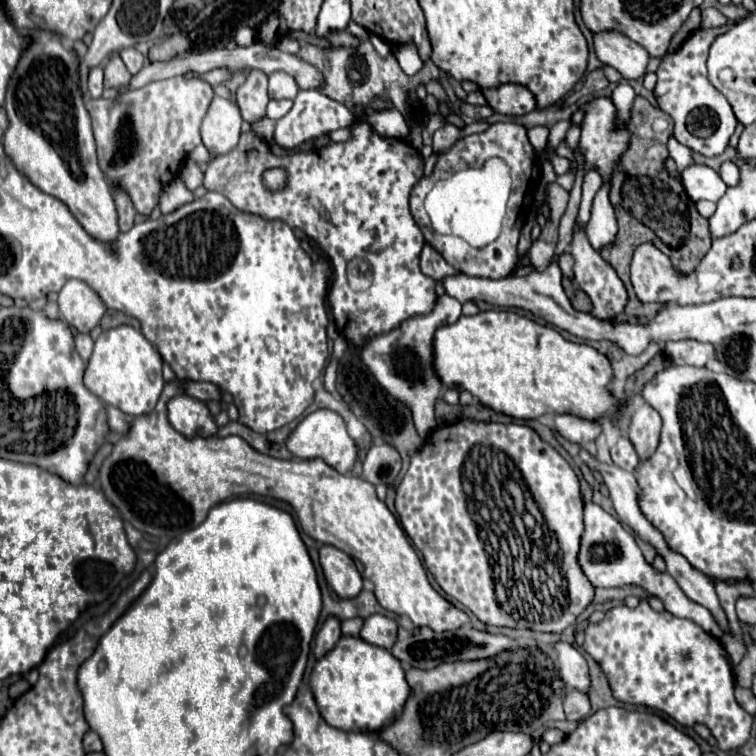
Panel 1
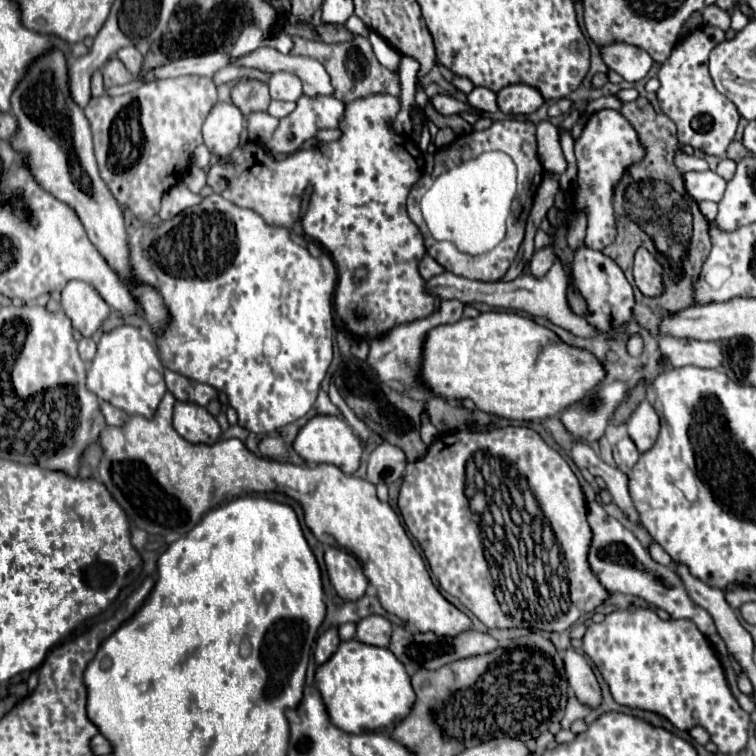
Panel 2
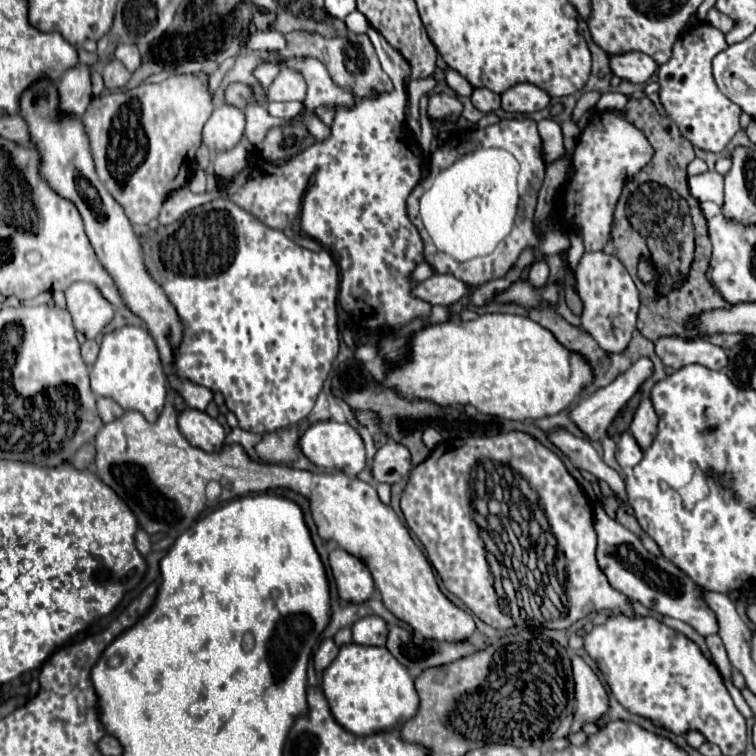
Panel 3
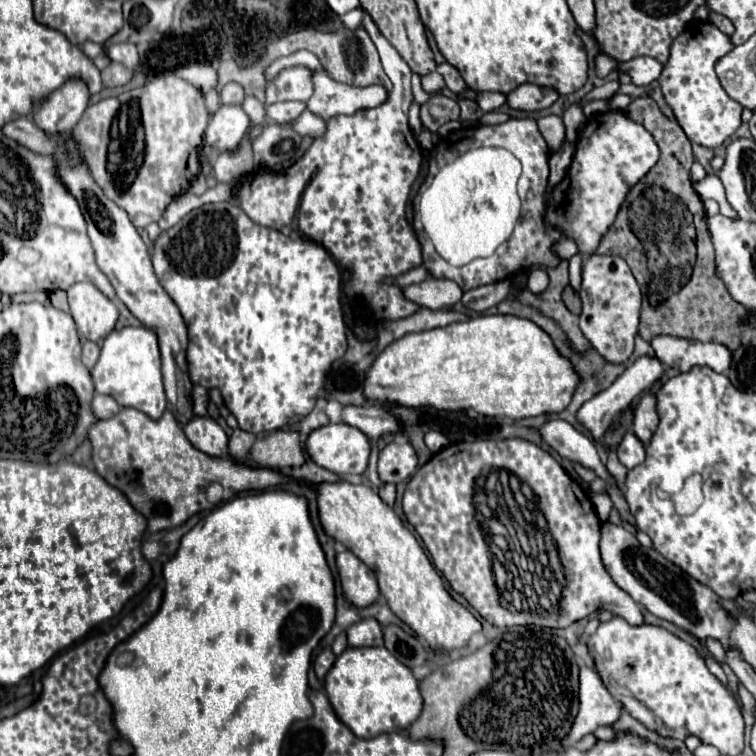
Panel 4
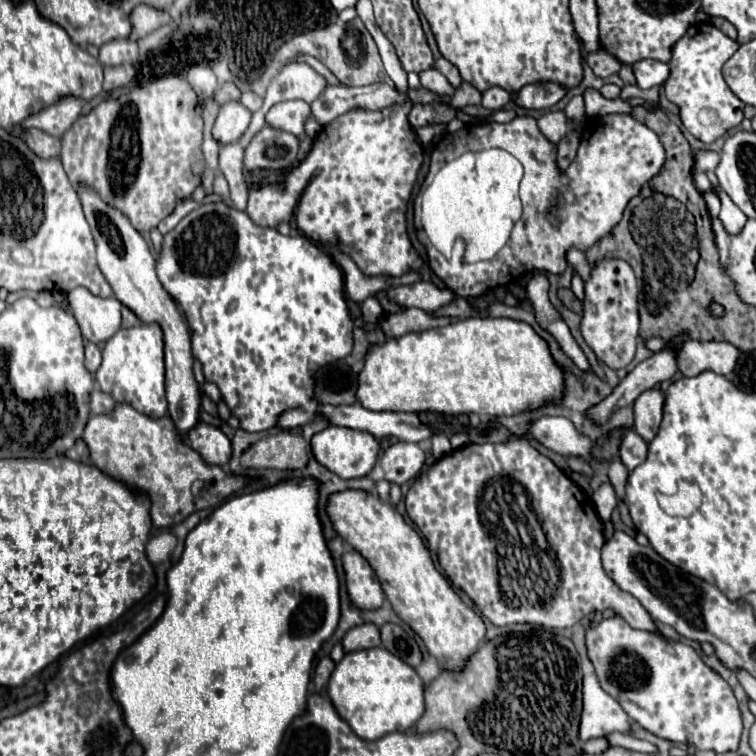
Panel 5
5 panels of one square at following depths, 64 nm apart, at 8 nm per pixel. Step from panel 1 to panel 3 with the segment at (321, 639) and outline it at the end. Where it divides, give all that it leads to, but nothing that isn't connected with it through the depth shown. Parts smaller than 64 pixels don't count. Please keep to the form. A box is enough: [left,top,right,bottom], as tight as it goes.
[314,640,338,672]

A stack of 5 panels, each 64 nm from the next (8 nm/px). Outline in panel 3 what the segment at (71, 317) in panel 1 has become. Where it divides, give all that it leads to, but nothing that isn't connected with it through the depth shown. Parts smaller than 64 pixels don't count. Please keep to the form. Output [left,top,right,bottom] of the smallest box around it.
[66,282,114,340]

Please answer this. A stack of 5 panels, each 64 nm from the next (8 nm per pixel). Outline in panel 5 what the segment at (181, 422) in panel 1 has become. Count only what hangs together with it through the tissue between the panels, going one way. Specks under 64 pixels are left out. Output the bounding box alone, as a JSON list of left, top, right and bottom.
[188,422,232,466]

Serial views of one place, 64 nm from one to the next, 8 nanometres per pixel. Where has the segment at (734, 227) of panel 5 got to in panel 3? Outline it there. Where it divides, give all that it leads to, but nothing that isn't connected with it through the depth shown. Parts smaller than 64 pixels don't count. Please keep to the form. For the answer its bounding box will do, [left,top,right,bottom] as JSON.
[688,172,724,206]

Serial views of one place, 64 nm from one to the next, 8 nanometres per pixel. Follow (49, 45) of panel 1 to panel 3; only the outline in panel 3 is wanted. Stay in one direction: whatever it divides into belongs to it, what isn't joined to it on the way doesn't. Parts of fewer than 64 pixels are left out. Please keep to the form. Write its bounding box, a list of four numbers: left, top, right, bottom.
[20,80,184,376]

